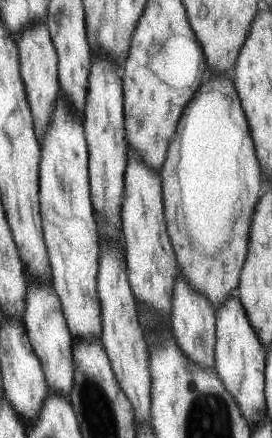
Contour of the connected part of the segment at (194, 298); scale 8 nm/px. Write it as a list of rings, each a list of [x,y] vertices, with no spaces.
[[[177,273],[177,278],[173,282],[173,292],[171,293],[171,314],[169,323],[172,329],[173,338],[179,346],[181,354],[189,358],[195,366],[201,370],[214,370],[214,344],[215,344],[215,318],[214,308],[211,302],[203,296],[197,294],[183,278]]]

